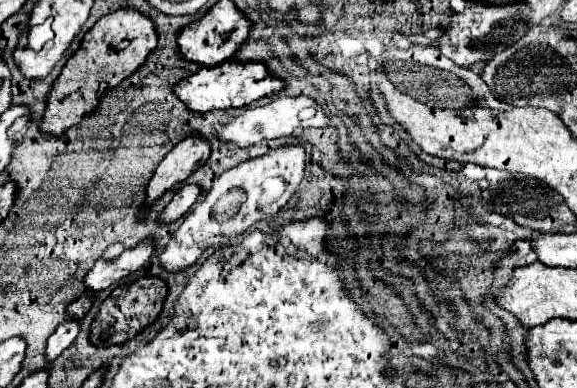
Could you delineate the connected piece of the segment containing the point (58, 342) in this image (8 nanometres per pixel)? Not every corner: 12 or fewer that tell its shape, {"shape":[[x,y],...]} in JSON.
{"shape":[[66,318],[48,338],[48,360],[76,340],[80,322]]}

